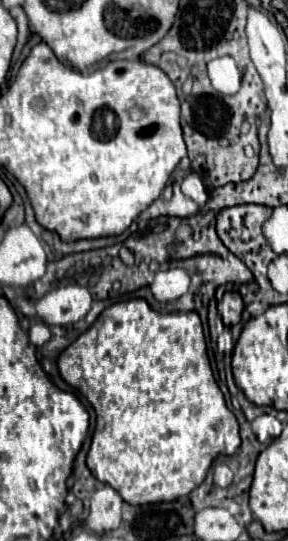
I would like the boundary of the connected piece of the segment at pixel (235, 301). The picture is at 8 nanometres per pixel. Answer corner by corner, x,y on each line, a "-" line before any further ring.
237,291
226,292
217,304
218,313
226,327
237,324
244,309
244,301

